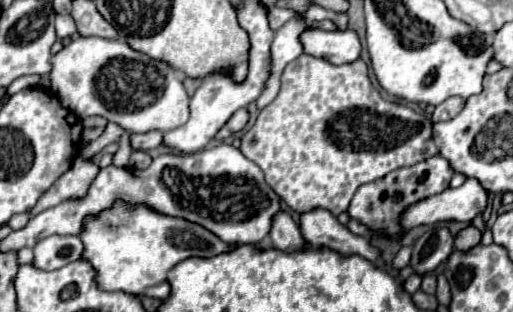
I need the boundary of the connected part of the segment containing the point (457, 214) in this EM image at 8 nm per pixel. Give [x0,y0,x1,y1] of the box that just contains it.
[401,179,487,231]

